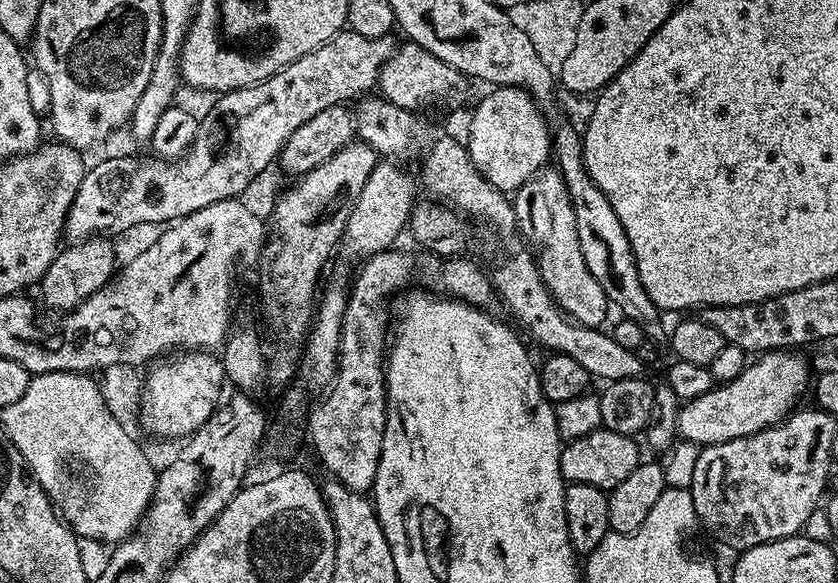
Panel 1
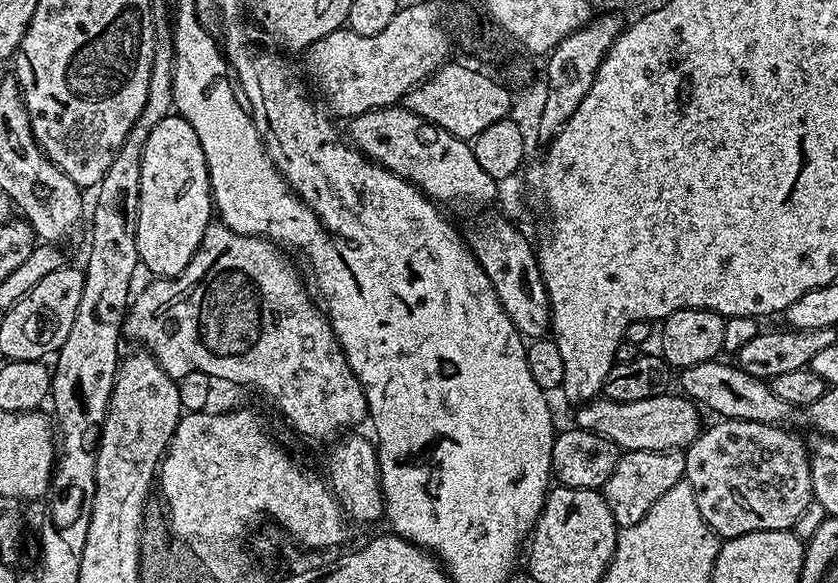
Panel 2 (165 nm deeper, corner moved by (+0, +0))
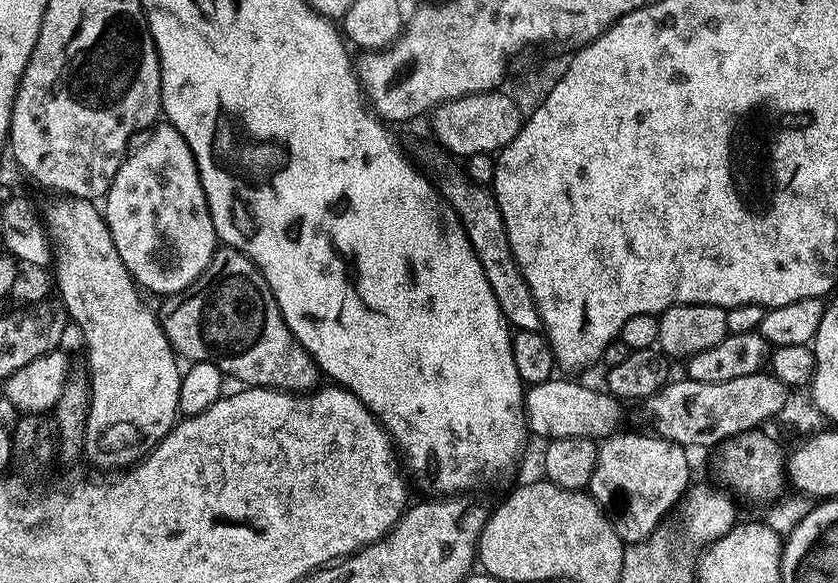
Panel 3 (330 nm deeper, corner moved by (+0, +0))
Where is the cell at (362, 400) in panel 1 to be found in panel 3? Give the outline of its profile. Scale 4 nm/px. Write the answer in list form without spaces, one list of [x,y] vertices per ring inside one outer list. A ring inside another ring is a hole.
[[[217,247],[206,270],[186,290],[184,298],[162,320],[177,357],[185,356],[188,362],[204,360],[219,368],[225,377],[237,376],[241,385],[254,388],[308,394],[321,383],[319,365],[286,326],[266,278],[256,263],[238,249]]]

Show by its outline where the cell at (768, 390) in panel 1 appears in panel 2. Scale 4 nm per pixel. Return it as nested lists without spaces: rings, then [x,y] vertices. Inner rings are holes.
[[[663,394],[644,398],[641,401],[618,402],[597,398],[575,409],[575,427],[598,434],[624,452],[671,452],[687,449],[702,431],[701,409],[687,396]]]

